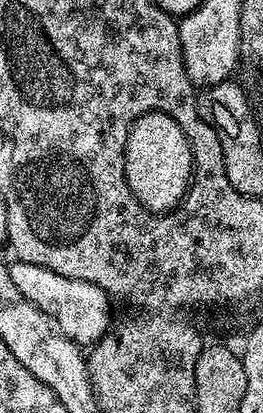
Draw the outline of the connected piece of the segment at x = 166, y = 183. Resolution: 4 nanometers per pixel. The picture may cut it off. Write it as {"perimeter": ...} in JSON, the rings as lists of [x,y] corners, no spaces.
{"perimeter":[[[151,110],[131,123],[125,150],[126,183],[135,198],[152,213],[170,213],[182,202],[193,177],[191,145],[167,113]]]}

